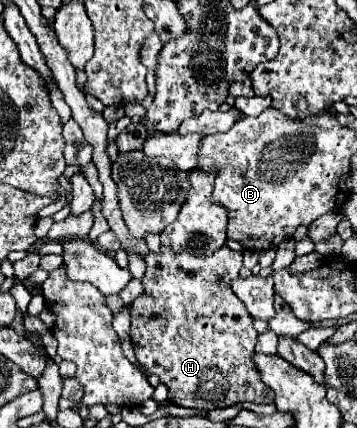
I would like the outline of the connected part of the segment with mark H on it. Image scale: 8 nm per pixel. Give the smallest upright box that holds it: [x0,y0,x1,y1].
[130,245,274,411]

